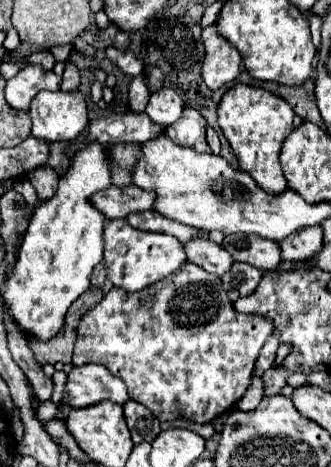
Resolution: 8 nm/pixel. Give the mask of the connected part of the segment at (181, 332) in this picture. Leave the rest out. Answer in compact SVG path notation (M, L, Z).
M176 271L176 275L168 275L168 279L160 279L160 283L152 283L136 293L112 287L96 307L80 317L72 363L104 365L126 383L128 395L148 407L160 421L184 417L196 423L210 423L242 399L260 349L274 331L268 317L250 315L250 319L244 319L238 315L220 279L206 271Z

